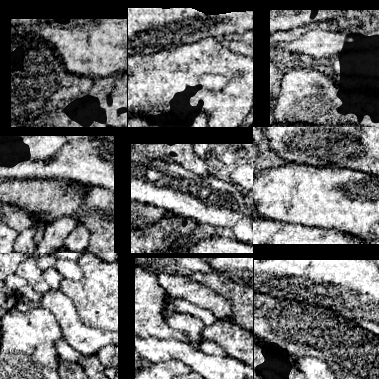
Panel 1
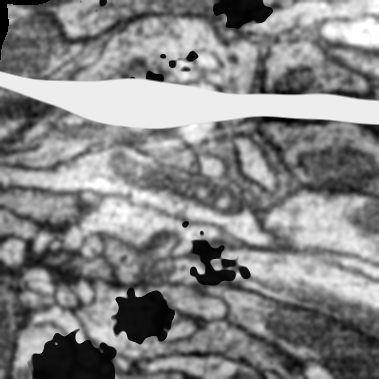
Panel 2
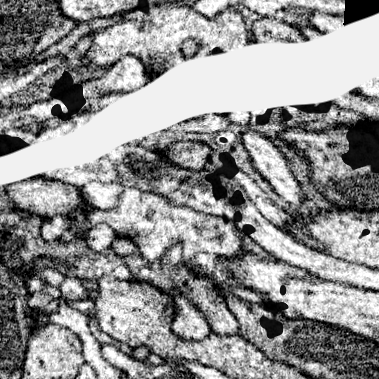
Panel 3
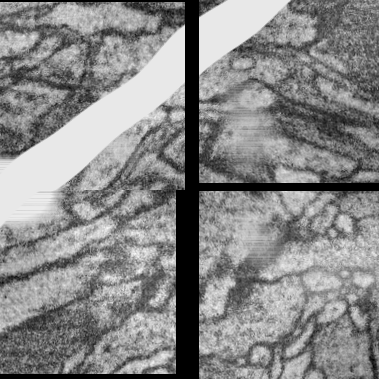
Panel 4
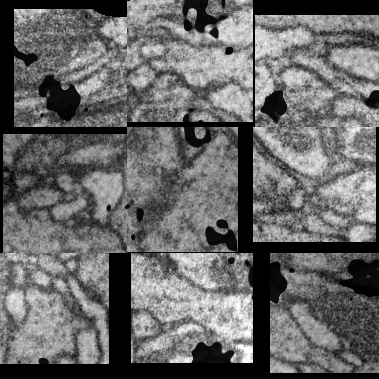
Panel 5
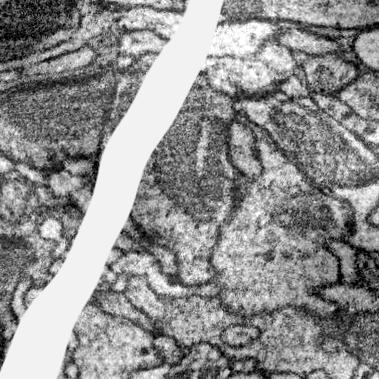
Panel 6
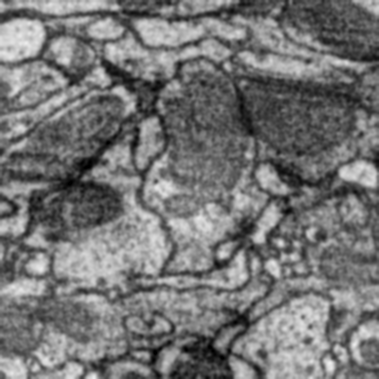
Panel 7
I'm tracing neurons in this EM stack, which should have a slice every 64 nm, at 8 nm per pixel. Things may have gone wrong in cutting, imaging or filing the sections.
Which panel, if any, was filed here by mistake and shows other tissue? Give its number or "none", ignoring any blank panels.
none

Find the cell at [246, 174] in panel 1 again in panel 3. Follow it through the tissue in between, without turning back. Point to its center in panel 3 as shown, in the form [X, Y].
[266, 160]

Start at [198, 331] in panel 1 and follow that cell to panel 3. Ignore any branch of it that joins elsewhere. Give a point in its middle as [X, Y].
[192, 325]

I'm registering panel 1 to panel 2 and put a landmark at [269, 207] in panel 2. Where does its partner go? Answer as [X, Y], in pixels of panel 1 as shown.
[269, 182]

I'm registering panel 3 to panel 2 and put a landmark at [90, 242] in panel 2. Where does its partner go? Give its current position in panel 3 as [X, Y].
[97, 238]

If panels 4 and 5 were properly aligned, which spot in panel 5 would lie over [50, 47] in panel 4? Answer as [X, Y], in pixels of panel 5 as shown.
[316, 71]

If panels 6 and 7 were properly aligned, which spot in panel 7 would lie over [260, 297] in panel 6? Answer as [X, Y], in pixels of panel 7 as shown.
[132, 291]

